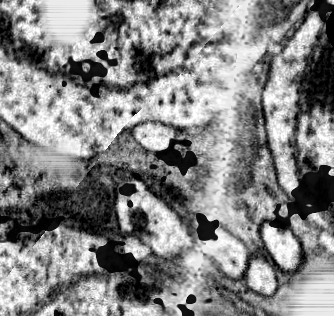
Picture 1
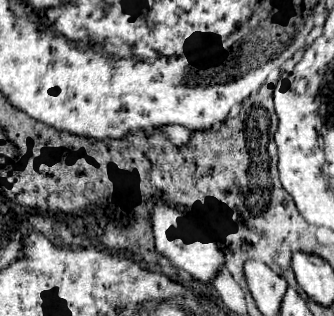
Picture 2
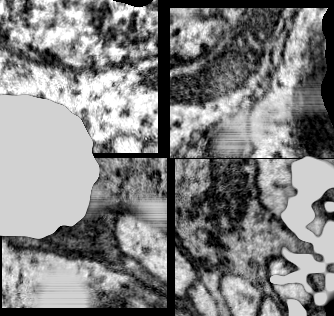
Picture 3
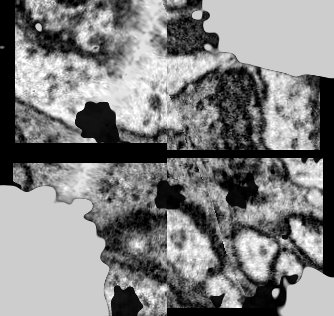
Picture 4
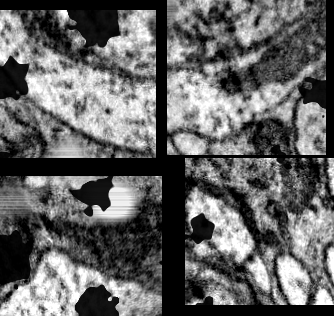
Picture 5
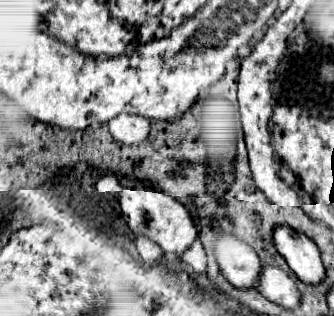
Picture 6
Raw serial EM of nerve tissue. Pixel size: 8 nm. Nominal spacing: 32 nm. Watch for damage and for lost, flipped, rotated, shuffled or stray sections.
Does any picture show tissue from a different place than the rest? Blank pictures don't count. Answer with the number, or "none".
none

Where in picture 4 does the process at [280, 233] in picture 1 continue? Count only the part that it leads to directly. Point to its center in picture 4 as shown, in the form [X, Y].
[312, 237]

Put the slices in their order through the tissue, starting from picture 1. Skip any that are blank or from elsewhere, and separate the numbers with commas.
1, 6, 5, 3, 2, 4

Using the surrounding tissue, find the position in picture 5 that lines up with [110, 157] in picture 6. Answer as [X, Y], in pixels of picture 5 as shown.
[199, 164]

